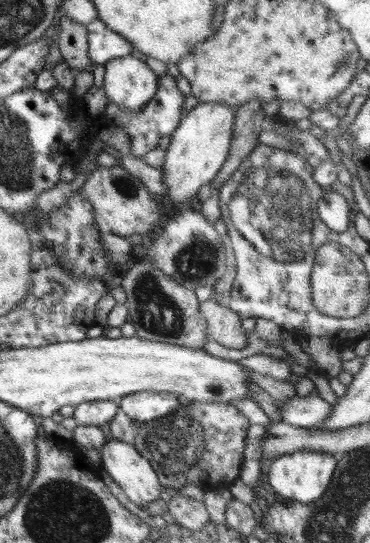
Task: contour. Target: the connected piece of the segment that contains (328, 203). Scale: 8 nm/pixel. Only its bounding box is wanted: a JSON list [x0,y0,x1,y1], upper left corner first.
[317,192,350,233]

